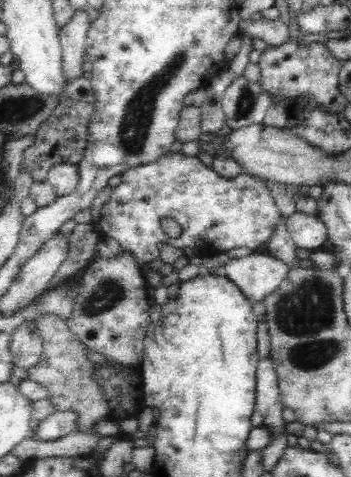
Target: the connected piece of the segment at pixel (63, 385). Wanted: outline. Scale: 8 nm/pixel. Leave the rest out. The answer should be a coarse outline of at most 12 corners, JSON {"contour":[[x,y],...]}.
{"contour":[[58,317],[36,325],[42,359],[28,379],[91,432],[110,405],[88,348]]}

